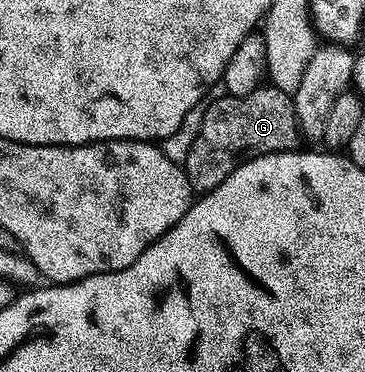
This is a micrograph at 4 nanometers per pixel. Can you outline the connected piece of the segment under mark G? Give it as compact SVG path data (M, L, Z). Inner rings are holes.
M259 86L252 94L231 96L222 94L219 100L205 105L206 113L200 126L200 134L196 142L192 142L192 150L188 150L188 158L184 165L186 177L195 193L205 194L212 191L228 174L232 174L244 162L257 156L271 157L275 152L292 152L303 143L303 132L299 127L296 110L293 108L294 98L289 92L281 92L273 86Z

